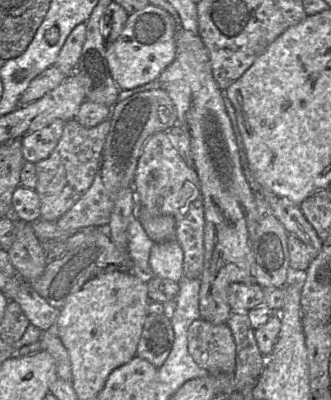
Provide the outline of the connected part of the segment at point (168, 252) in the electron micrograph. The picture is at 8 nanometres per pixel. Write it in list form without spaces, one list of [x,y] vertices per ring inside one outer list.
[[[174,240],[153,244],[148,263],[153,276],[173,282],[183,278],[183,251]]]

